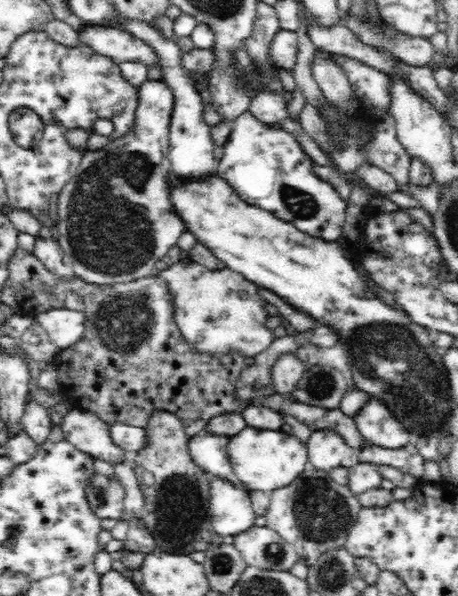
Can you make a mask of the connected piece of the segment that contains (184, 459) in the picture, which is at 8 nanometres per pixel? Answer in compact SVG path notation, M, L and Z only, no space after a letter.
M155 409L145 427L147 443L136 453L135 474L142 490L145 506L139 511L138 518L148 528L156 542L157 551L164 553L194 553L206 551L206 545L212 543L218 534L213 530L212 513L210 511L210 482L201 467L198 467L189 452L190 437L184 432L181 419L170 412Z

